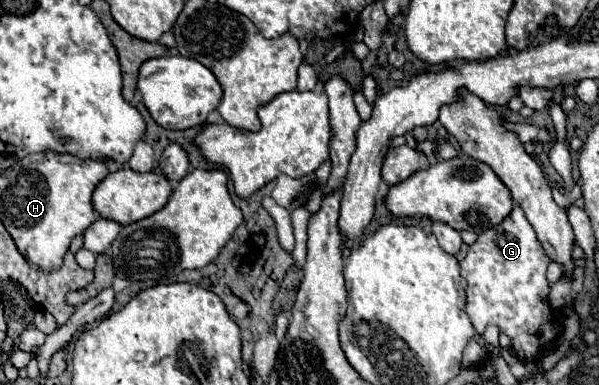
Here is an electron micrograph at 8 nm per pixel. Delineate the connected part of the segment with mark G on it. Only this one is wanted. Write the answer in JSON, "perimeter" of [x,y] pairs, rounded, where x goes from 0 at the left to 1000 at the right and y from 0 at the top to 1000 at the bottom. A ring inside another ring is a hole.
{"perimeter":[[[866,530],[820,603],[803,603],[770,681],[770,712],[780,727],[780,816],[790,852],[806,868],[813,842],[830,842],[836,862],[853,873],[856,909],[870,935],[900,930],[900,909],[920,899],[933,873],[913,784],[917,738],[910,706],[917,681]]]}

